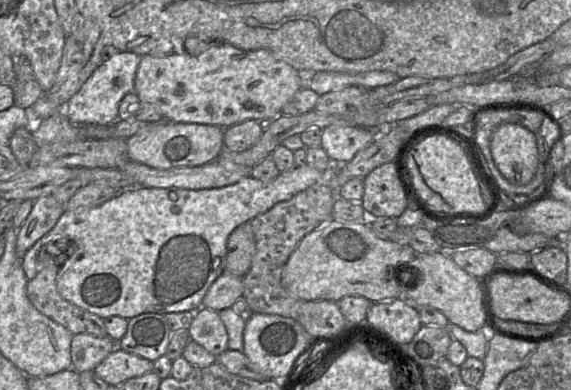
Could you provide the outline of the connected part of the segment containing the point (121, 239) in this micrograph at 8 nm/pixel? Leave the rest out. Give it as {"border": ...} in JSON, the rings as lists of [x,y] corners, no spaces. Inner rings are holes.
{"border":[[[308,164],[281,172],[271,181],[252,176],[239,182],[210,189],[137,187],[119,191],[110,200],[91,208],[65,209],[55,226],[36,241],[23,255],[22,267],[26,278],[33,279],[38,271],[38,253],[42,247],[56,241],[69,241],[72,250],[60,260],[56,289],[60,296],[102,319],[119,316],[127,320],[142,313],[169,314],[196,312],[210,286],[225,271],[229,235],[241,224],[265,213],[274,205],[288,201],[308,187],[322,183],[330,186],[335,164],[318,170]]]}

